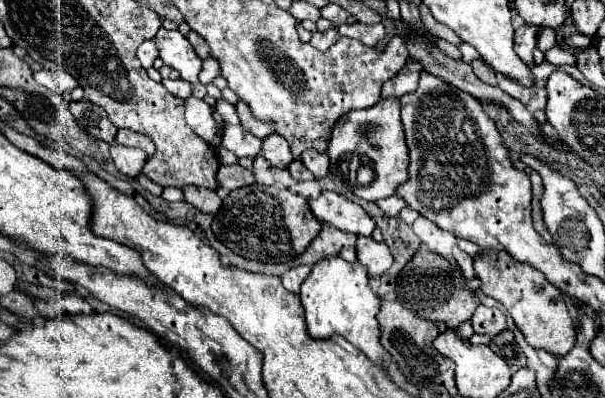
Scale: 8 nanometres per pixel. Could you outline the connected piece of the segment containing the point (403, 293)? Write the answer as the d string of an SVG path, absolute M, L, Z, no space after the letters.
M425 245L419 247L417 255L401 269L397 277L397 299L401 305L417 313L421 319L433 323L445 323L449 329L457 329L461 323L469 321L477 303L473 291L467 289L467 283L457 265L451 265L441 255L431 253Z

